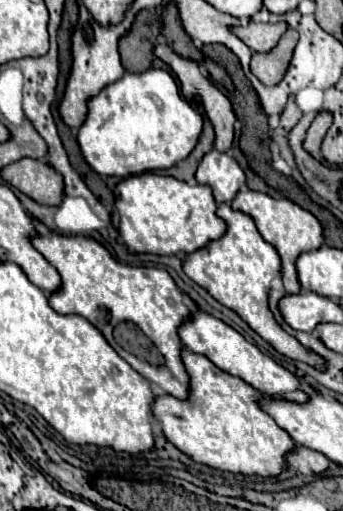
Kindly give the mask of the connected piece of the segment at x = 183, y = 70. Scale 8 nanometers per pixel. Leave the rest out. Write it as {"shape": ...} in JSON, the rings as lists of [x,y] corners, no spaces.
{"shape":[[[163,37],[157,41],[155,55],[157,55],[159,59],[163,59],[163,61],[175,71],[175,75],[177,75],[179,81],[181,81],[183,95],[185,95],[187,99],[195,99],[195,101],[201,103],[201,107],[205,109],[209,121],[211,121],[213,127],[215,127],[215,135],[217,135],[217,137],[215,137],[215,147],[217,147],[219,151],[227,151],[227,149],[233,145],[233,137],[235,137],[235,127],[233,127],[233,125],[235,125],[235,121],[237,121],[229,97],[227,97],[225,93],[221,93],[219,87],[217,87],[213,81],[209,81],[209,79],[201,73],[201,67],[199,67],[197,61],[193,61],[193,59],[189,59],[189,57],[177,55],[177,53],[167,45],[167,41],[165,41]]]}

